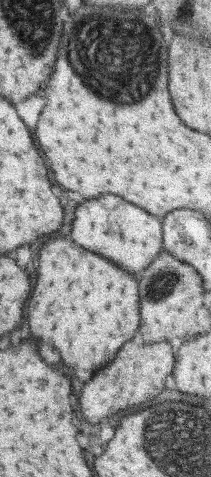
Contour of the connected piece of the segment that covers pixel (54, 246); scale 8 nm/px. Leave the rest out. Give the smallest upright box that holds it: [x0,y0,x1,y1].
[27,236,139,370]

